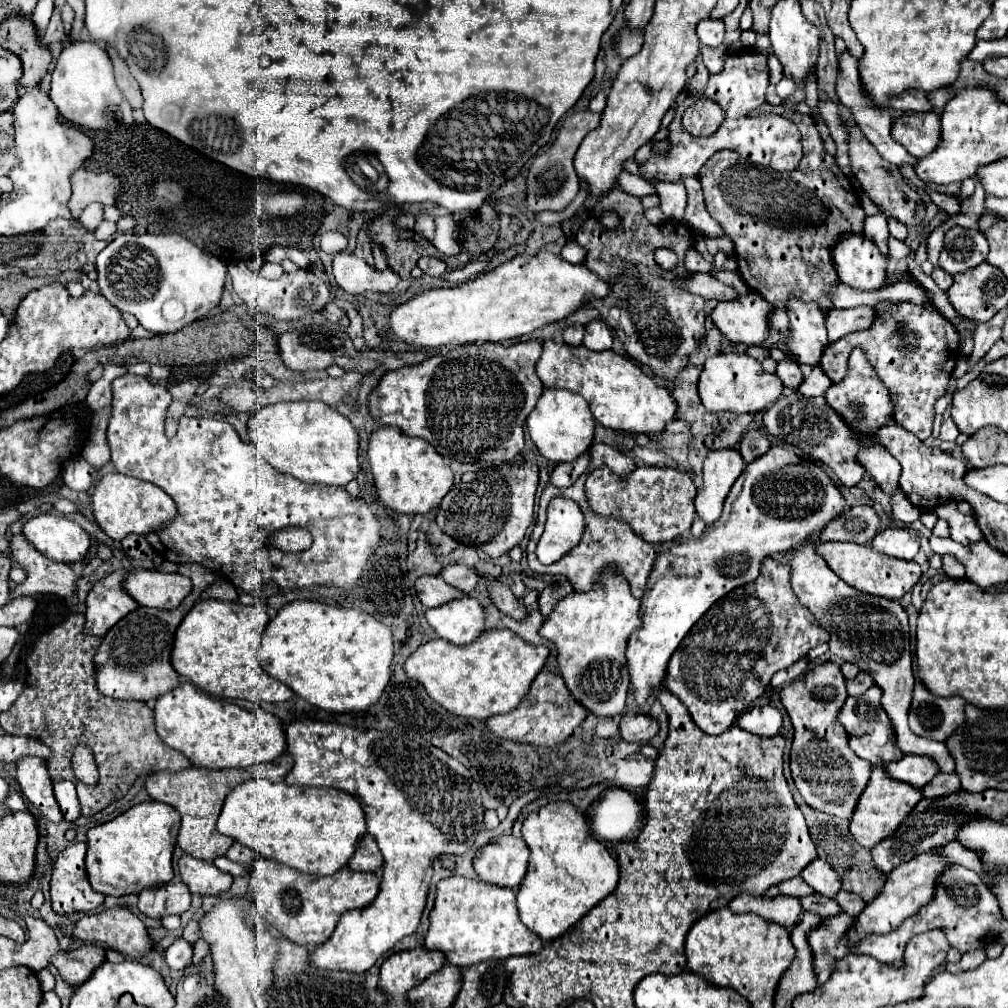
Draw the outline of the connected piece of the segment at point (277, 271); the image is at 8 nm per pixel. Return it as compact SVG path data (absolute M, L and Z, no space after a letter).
M264 262L264 266L262 266L260 274L262 274L264 278L268 278L268 280L278 280L278 278L284 274L284 270L282 270L282 266L280 266L280 264Z

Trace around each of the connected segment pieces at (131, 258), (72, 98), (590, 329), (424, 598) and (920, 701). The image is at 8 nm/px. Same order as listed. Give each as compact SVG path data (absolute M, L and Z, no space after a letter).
M118 234L96 258L98 286L106 300L136 316L154 334L170 334L206 316L222 296L226 264L180 234Z
M76 40L66 44L52 72L50 98L66 120L92 130L106 128L108 112L122 102L122 92L114 82L112 62L106 50L98 42L90 42L90 40Z
M592 320L586 324L584 346L590 350L610 350L612 348L612 330L602 320Z
M422 576L416 580L416 592L418 592L418 598L420 602L426 606L426 608L438 608L450 600L456 600L456 598L462 598L464 594L454 588L454 586L448 586L442 578L438 576Z
M922 682L914 688L910 704L910 730L916 736L944 742L964 722L964 698L934 698Z

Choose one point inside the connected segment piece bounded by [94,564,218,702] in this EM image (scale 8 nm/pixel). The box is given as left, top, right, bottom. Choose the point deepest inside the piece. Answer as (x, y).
(134, 658)

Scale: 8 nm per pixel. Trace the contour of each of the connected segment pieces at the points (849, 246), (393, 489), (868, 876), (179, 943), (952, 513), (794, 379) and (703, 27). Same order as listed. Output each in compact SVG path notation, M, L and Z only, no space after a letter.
M842 234L832 248L840 282L858 290L878 290L886 280L886 256L864 234Z
M392 426L378 428L368 446L368 458L380 500L398 514L428 514L452 488L452 470L444 458L418 438L410 438Z
M850 868L844 872L842 888L860 894L864 902L872 902L880 894L884 880L886 880L886 876L882 876L878 870Z
M176 940L164 952L170 970L184 970L192 962L192 944L186 940Z
M946 502L946 504L938 506L936 514L938 514L938 518L944 518L950 524L950 534L952 534L950 538L954 542L960 542L962 546L970 546L984 538L976 524L976 518L960 514L956 510L956 502Z
M788 358L776 362L776 376L778 376L778 378L782 380L782 384L788 386L788 388L798 388L800 382L802 382L802 372L800 372L798 364L796 364L796 362L790 362Z
M708 18L708 20L702 20L698 24L698 38L704 46L710 46L710 48L716 48L722 44L724 40L724 22L722 20L714 20L714 18Z

